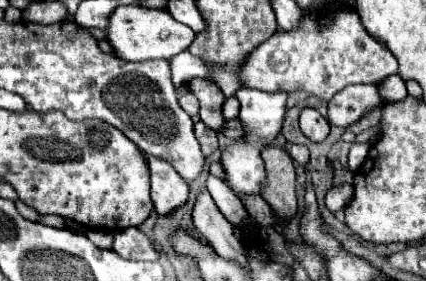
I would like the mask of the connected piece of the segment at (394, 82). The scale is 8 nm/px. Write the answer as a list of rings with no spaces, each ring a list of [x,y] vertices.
[[[388,76],[378,84],[378,94],[382,98],[382,102],[402,102],[408,92],[406,92],[406,84],[400,76]]]

